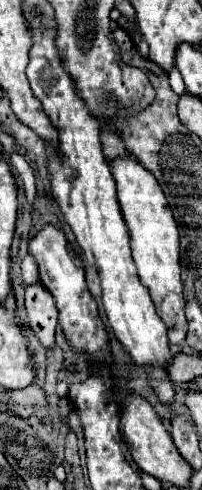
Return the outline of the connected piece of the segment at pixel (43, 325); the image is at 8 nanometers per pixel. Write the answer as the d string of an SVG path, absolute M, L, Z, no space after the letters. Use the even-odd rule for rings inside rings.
M42 283L26 285L26 317L30 329L42 341L44 347L54 345L54 331L56 331L56 305L54 297L42 287Z

